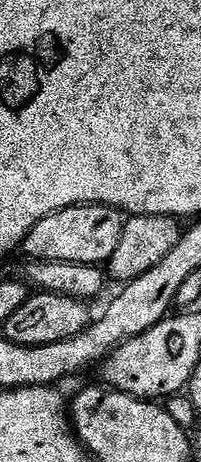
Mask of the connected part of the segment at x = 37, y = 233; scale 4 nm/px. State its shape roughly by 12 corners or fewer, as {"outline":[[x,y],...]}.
{"outline":[[65,207],[20,250],[44,263],[108,264],[126,216]]}

